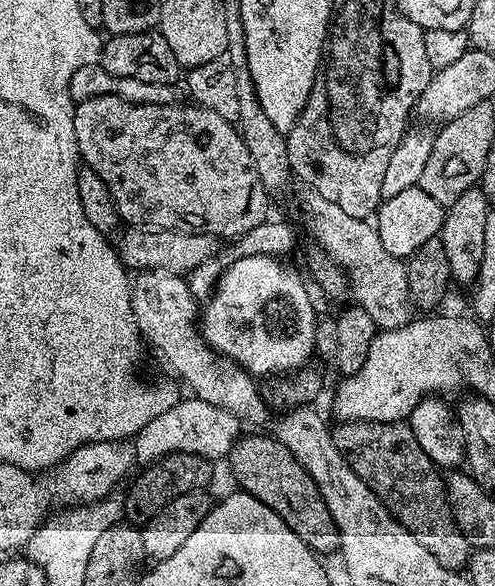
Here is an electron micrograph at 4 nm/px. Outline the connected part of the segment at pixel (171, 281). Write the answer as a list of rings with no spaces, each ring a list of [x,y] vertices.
[[[140,270],[135,273],[131,281],[132,286],[132,319],[135,320],[143,339],[152,344],[168,359],[168,364],[192,387],[191,395],[197,400],[205,400],[214,406],[224,408],[235,416],[247,417],[248,403],[256,396],[257,381],[234,360],[218,358],[217,353],[204,341],[203,335],[198,331],[198,299],[191,293],[188,281],[183,276]]]

